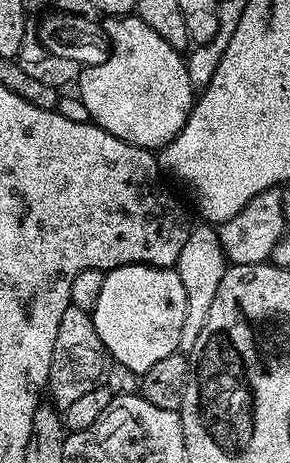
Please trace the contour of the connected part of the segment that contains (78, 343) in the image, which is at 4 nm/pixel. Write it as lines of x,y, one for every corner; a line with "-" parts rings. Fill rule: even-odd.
69,305
62,324
58,326
58,339
54,339
54,359
50,359
50,375
47,392
57,409
63,411
86,391
94,391
105,384
110,358
98,331
94,331
91,312

